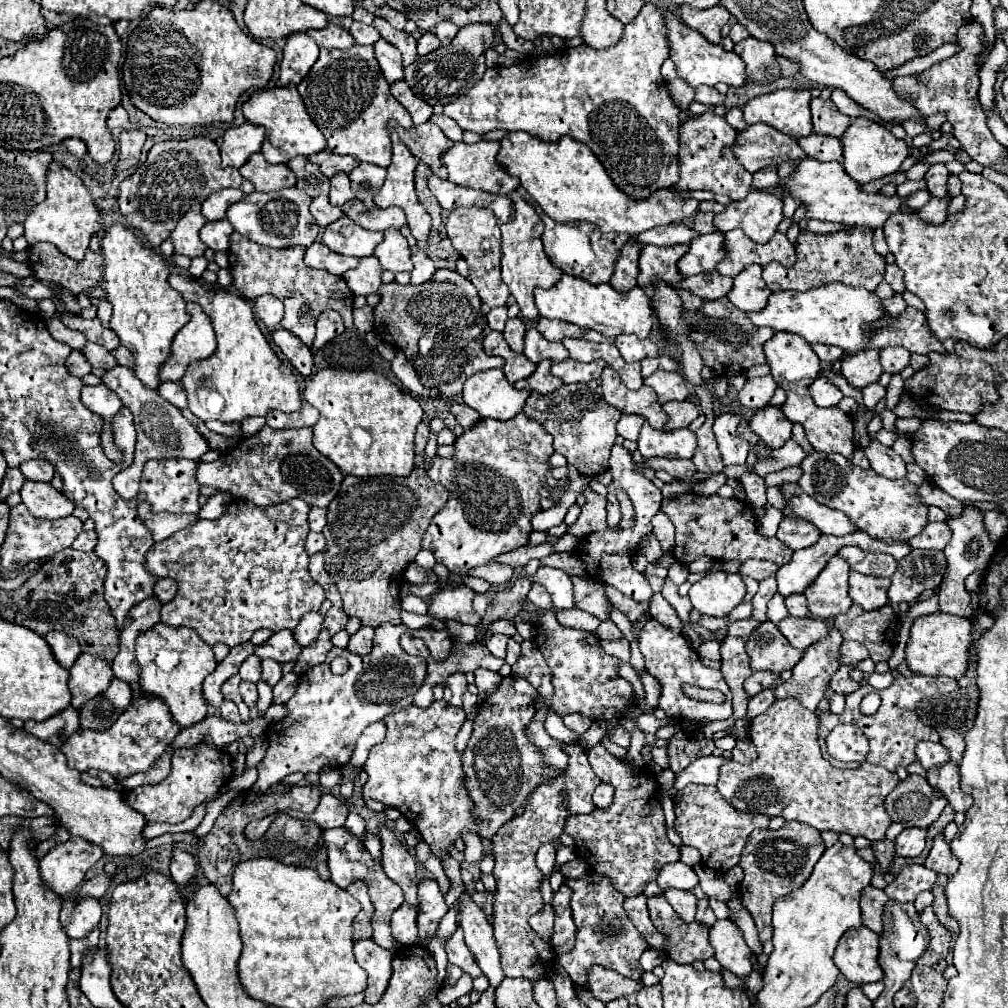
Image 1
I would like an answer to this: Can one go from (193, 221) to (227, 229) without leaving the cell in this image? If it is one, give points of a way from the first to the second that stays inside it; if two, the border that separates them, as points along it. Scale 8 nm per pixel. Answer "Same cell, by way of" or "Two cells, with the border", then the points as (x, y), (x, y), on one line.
Two cells, with the border (207, 222), (204, 225), (204, 227), (200, 229), (200, 239), (207, 245), (207, 248)

